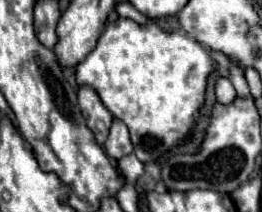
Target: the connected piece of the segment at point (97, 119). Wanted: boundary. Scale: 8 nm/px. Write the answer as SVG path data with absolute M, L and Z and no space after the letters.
M93 87L79 89L79 107L81 107L81 113L87 121L87 127L95 133L97 143L103 145L109 135L113 115L107 111L107 107L103 107L103 103Z

